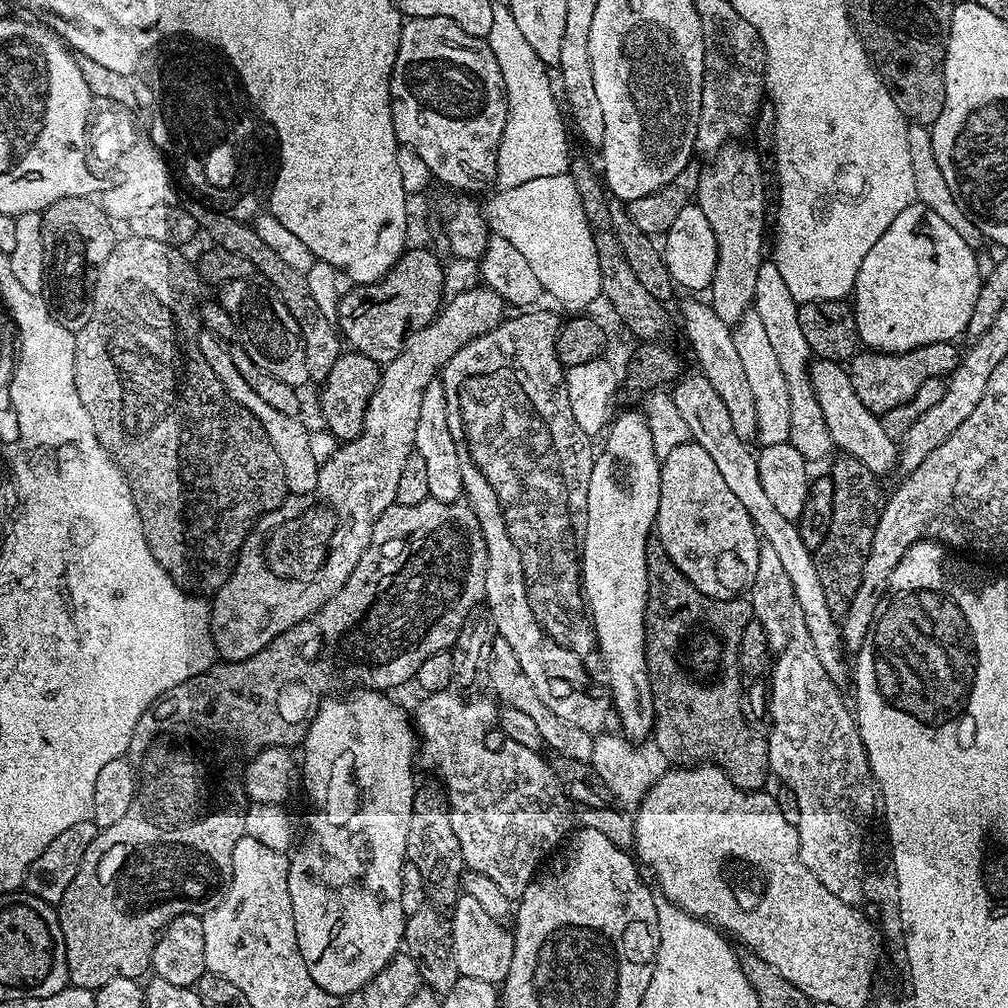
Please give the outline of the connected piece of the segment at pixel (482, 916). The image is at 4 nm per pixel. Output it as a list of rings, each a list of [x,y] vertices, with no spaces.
[[[460,895],[450,912],[452,926],[452,964],[458,966],[462,976],[479,978],[482,982],[503,985],[510,974],[510,958],[514,958],[512,932],[504,929],[499,919],[488,916],[474,898]]]

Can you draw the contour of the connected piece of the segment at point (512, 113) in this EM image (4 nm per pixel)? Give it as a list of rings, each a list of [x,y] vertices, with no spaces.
[[[493,3],[492,9],[494,22],[486,39],[490,50],[494,50],[494,58],[498,58],[508,99],[506,126],[503,128],[496,159],[495,183],[500,188],[509,188],[522,186],[533,178],[565,175],[570,168],[568,132],[564,129],[566,116],[558,96],[556,101],[556,96],[552,93],[552,80],[548,77],[549,65],[544,64],[538,54],[534,54],[534,46],[530,46],[528,39],[522,35],[522,30],[518,30],[518,25],[514,23],[514,14],[510,14],[507,3]]]

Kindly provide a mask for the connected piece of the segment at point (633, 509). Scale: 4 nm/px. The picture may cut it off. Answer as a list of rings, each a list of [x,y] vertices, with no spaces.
[[[643,411],[624,412],[616,421],[613,419],[607,425],[603,440],[604,449],[601,452],[599,449],[598,455],[592,461],[586,506],[586,534],[580,553],[580,583],[584,589],[584,603],[590,609],[594,644],[598,649],[598,656],[600,652],[600,664],[604,667],[605,678],[608,679],[606,688],[610,693],[610,704],[614,709],[615,719],[616,716],[620,719],[619,731],[629,738],[648,738],[653,735],[655,726],[654,702],[646,696],[649,673],[644,670],[644,656],[638,654],[638,645],[646,637],[646,546],[658,514],[662,460],[654,454],[650,426]]]

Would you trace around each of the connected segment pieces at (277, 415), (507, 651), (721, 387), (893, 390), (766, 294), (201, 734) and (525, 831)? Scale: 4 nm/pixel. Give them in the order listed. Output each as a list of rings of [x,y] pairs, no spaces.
[[[201,331],[198,339],[200,353],[206,358],[210,370],[214,370],[214,374],[222,382],[224,389],[227,391],[232,388],[232,392],[236,392],[236,403],[242,405],[246,410],[250,410],[250,414],[254,414],[254,418],[258,418],[258,422],[263,426],[268,441],[271,442],[272,448],[280,459],[280,465],[284,471],[285,489],[292,494],[313,492],[316,489],[318,456],[310,443],[310,432],[307,432],[299,424],[301,421],[297,417],[287,416],[285,412],[280,412],[274,406],[270,406],[270,402],[262,402],[262,398],[258,398],[258,394],[254,394],[252,381],[241,372],[238,366],[234,366],[227,347],[213,332]]]
[[[499,635],[492,646],[492,669],[489,678],[490,688],[496,691],[497,696],[502,700],[500,702],[503,705],[522,710],[527,717],[531,717],[535,725],[538,726],[545,745],[549,749],[552,747],[556,756],[590,761],[593,733],[578,730],[578,726],[570,726],[566,722],[562,722],[562,718],[558,718],[558,714],[554,714],[548,709],[546,702],[542,702],[542,698],[538,698],[538,690],[534,690],[530,678],[526,678],[526,670],[522,670],[522,662],[518,662],[518,654],[514,654],[510,642],[506,642],[506,638]]]
[[[708,302],[684,304],[680,308],[680,316],[684,319],[684,336],[700,363],[699,374],[709,380],[715,393],[722,398],[738,437],[747,442],[755,441],[758,413],[754,407],[754,394],[750,391],[746,374],[742,370],[742,361],[738,359],[738,349],[734,347],[732,328],[722,322],[718,314],[714,314],[711,303]]]
[[[943,340],[918,346],[909,352],[860,350],[847,361],[846,369],[859,401],[866,406],[867,410],[883,414],[903,404],[912,404],[915,401],[916,391],[927,380],[936,380],[939,376],[941,378],[951,376],[957,364],[960,363],[961,353],[956,352],[956,346],[953,341]]]
[[[774,262],[761,264],[756,283],[754,310],[758,318],[762,318],[762,326],[770,337],[770,346],[774,346],[774,354],[778,357],[778,366],[782,366],[782,374],[786,378],[786,386],[790,390],[790,434],[788,440],[802,454],[805,461],[820,460],[828,451],[833,451],[830,430],[814,430],[827,428],[819,406],[814,406],[815,391],[811,386],[809,365],[812,351],[806,342],[806,334],[802,334],[802,326],[798,326],[798,305],[790,294],[790,289],[778,274],[778,266]]]
[[[431,498],[423,500],[420,504],[415,504],[414,506],[406,506],[405,504],[391,504],[384,513],[381,514],[374,523],[372,523],[372,537],[370,542],[366,546],[366,550],[362,554],[362,558],[358,562],[358,566],[354,566],[354,570],[350,574],[350,578],[346,578],[346,582],[340,590],[338,590],[333,596],[324,603],[319,610],[317,610],[314,615],[310,618],[306,618],[302,622],[298,622],[290,630],[286,630],[282,634],[278,634],[278,638],[274,638],[269,644],[266,645],[262,650],[258,650],[258,654],[254,654],[250,658],[245,660],[230,660],[227,662],[217,662],[212,665],[208,671],[198,674],[194,678],[190,678],[186,682],[182,682],[178,686],[174,686],[170,691],[163,692],[160,697],[152,701],[152,705],[145,710],[144,713],[138,718],[138,722],[134,726],[134,734],[130,738],[128,743],[128,750],[126,753],[126,759],[132,766],[133,772],[136,773],[136,793],[134,798],[130,802],[129,808],[126,809],[126,814],[122,814],[122,818],[118,818],[118,822],[114,822],[114,826],[109,828],[101,828],[97,836],[90,846],[87,846],[85,854],[82,855],[81,865],[78,866],[77,873],[74,874],[74,880],[70,882],[70,886],[66,887],[66,892],[58,903],[58,911],[60,914],[60,925],[62,926],[62,938],[66,942],[66,966],[68,967],[68,982],[73,988],[90,988],[97,989],[101,988],[106,982],[110,982],[110,978],[140,978],[143,977],[143,972],[149,971],[150,965],[152,963],[152,951],[156,945],[156,939],[159,938],[160,932],[166,925],[169,924],[176,916],[181,916],[182,914],[190,914],[191,912],[197,914],[203,914],[208,911],[209,908],[213,907],[221,899],[222,893],[225,891],[226,885],[229,880],[232,879],[232,867],[234,866],[234,846],[238,846],[238,842],[244,836],[244,808],[238,806],[238,808],[232,808],[232,803],[236,800],[236,792],[238,796],[238,788],[232,784],[228,784],[228,776],[224,773],[224,759],[227,756],[232,756],[235,752],[248,752],[247,754],[255,754],[260,751],[261,748],[275,748],[277,746],[292,746],[292,743],[299,741],[302,736],[302,729],[307,725],[308,721],[316,715],[317,708],[320,707],[322,701],[329,694],[335,693],[337,690],[343,689],[345,686],[359,686],[362,688],[375,688],[377,690],[392,690],[388,688],[396,688],[399,684],[404,684],[413,679],[418,670],[418,666],[422,666],[422,662],[426,662],[426,658],[430,658],[430,654],[438,654],[439,652],[446,652],[451,649],[452,644],[455,639],[458,638],[460,627],[466,622],[469,615],[471,615],[474,609],[477,607],[476,604],[485,599],[484,591],[486,590],[486,562],[488,561],[488,555],[486,554],[486,542],[484,541],[484,535],[480,529],[480,523],[476,517],[476,512],[472,509],[471,504],[467,502],[455,502],[452,504],[443,504],[440,500],[433,500]]]
[[[449,690],[447,692],[430,692],[423,697],[424,701],[416,708],[416,716],[414,712],[414,728],[418,733],[418,756],[422,761],[425,760],[438,775],[444,779],[442,783],[443,791],[446,793],[446,803],[448,805],[448,813],[450,814],[450,826],[454,826],[454,834],[458,838],[458,846],[462,850],[462,858],[464,859],[465,869],[477,872],[478,874],[486,874],[486,878],[490,878],[490,882],[498,885],[498,890],[502,890],[502,894],[506,894],[509,898],[519,898],[526,890],[526,886],[530,886],[530,882],[536,879],[538,869],[536,867],[543,865],[563,845],[566,837],[574,828],[574,809],[569,801],[567,792],[560,785],[560,780],[553,772],[551,763],[546,759],[543,760],[541,753],[534,749],[527,749],[524,745],[519,745],[509,739],[503,741],[497,748],[491,748],[488,745],[488,735],[491,734],[492,728],[498,724],[498,708],[491,704],[488,700],[463,700],[465,698],[459,691]]]

